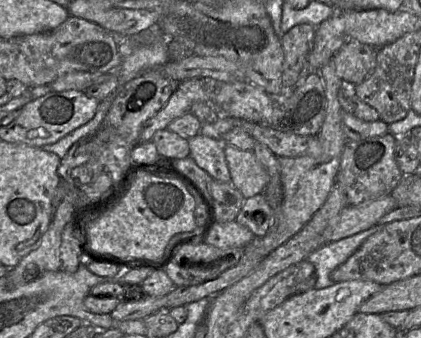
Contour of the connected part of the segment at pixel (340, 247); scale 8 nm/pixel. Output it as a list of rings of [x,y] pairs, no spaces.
[[[377,223],[364,231],[327,243],[312,252],[307,257],[307,260],[315,267],[315,274],[317,276],[315,288],[323,289],[333,285],[334,282],[330,279],[330,273],[346,262],[380,226],[382,225]]]

